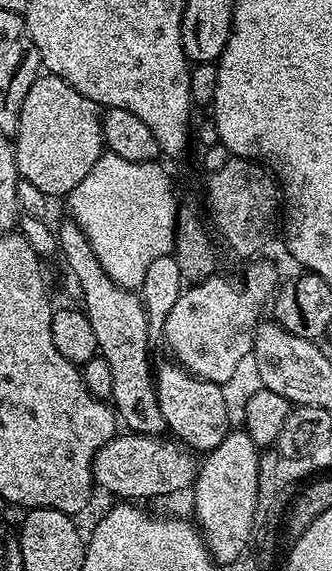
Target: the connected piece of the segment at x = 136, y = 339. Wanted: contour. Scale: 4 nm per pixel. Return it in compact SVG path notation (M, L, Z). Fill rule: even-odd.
M66 220L57 226L59 250L61 258L67 261L69 269L75 273L79 281L79 290L83 293L82 309L89 316L89 324L93 324L93 332L97 335L99 354L109 360L109 368L113 375L113 392L110 401L118 421L123 422L128 431L136 434L162 435L167 430L165 416L161 416L161 404L157 404L153 362L147 359L147 338L149 327L147 310L142 297L136 291L119 286L101 268L101 260L97 260L97 252L93 252L93 244L81 232L75 221Z

